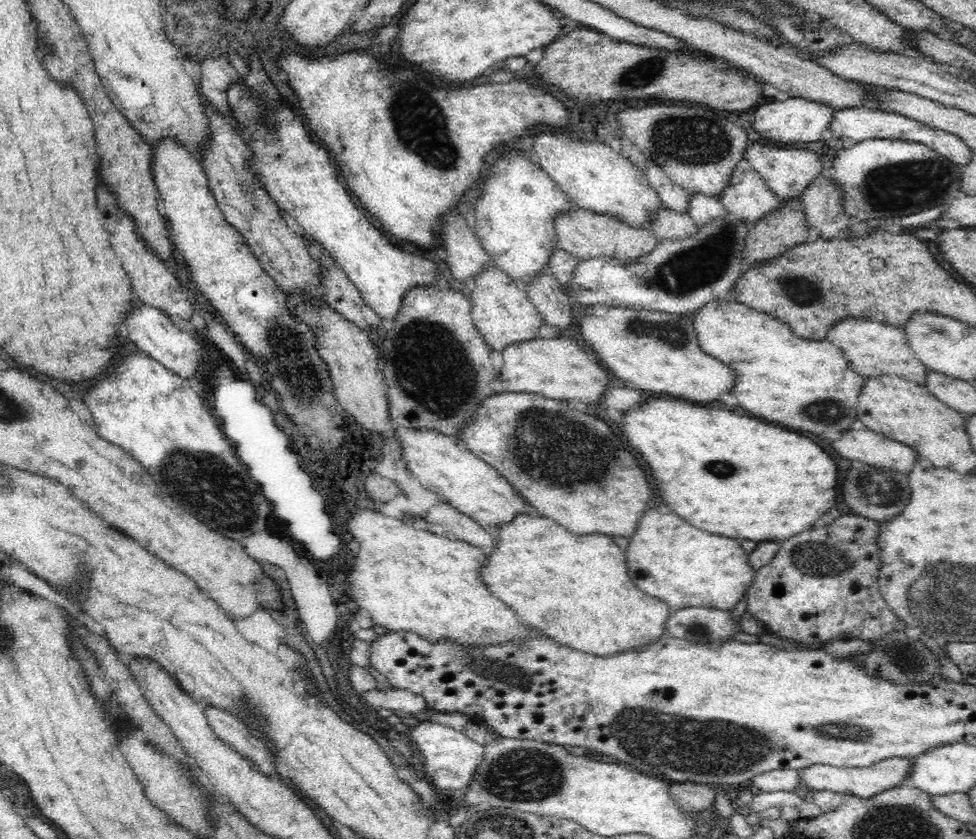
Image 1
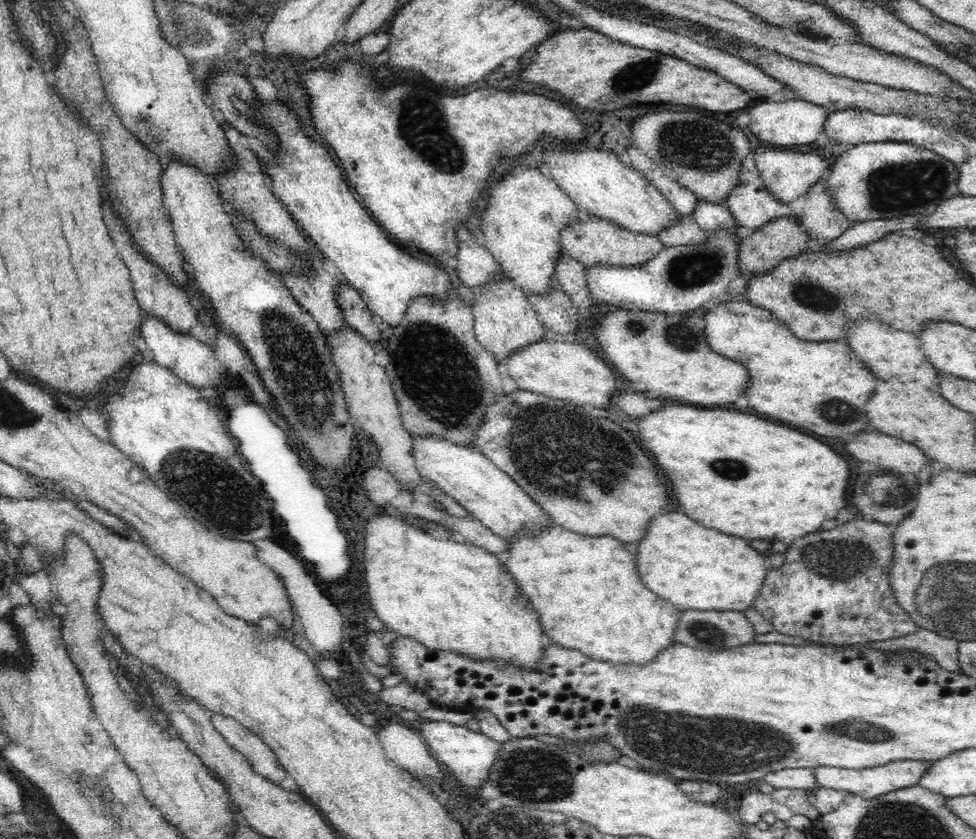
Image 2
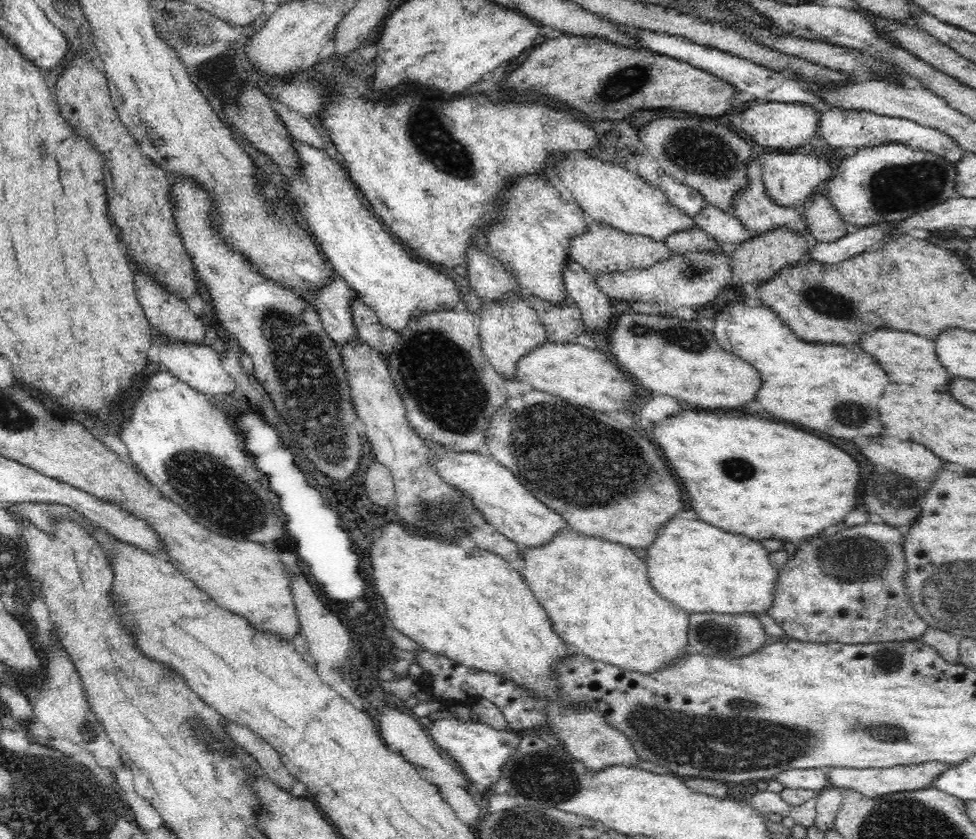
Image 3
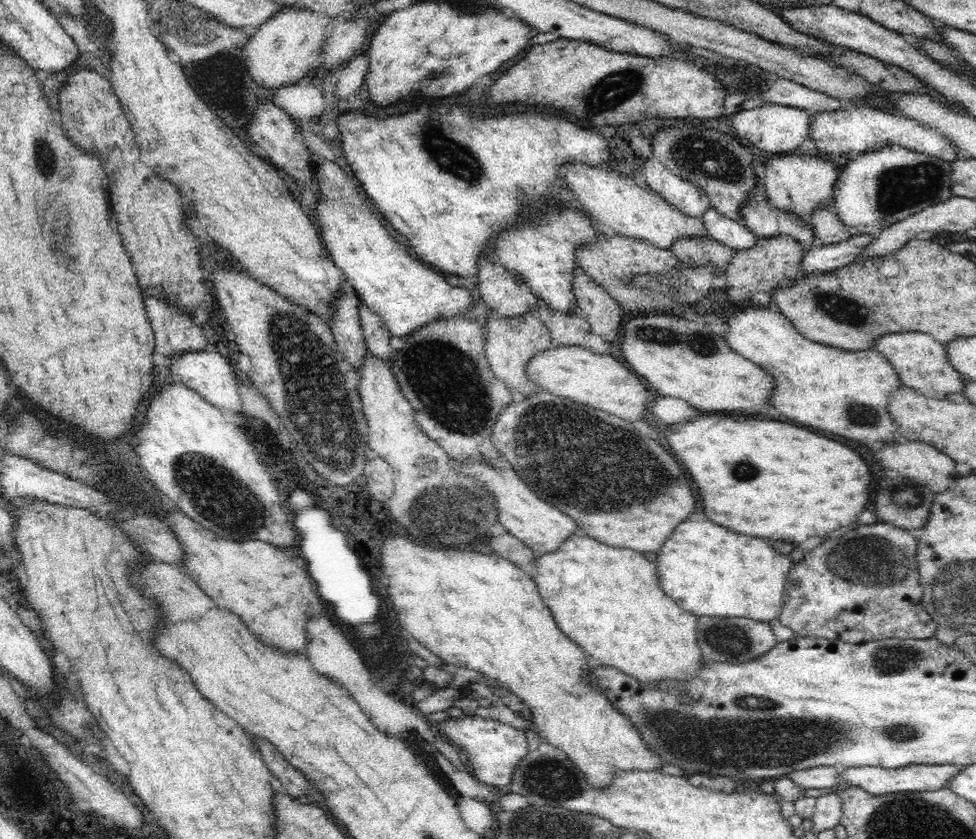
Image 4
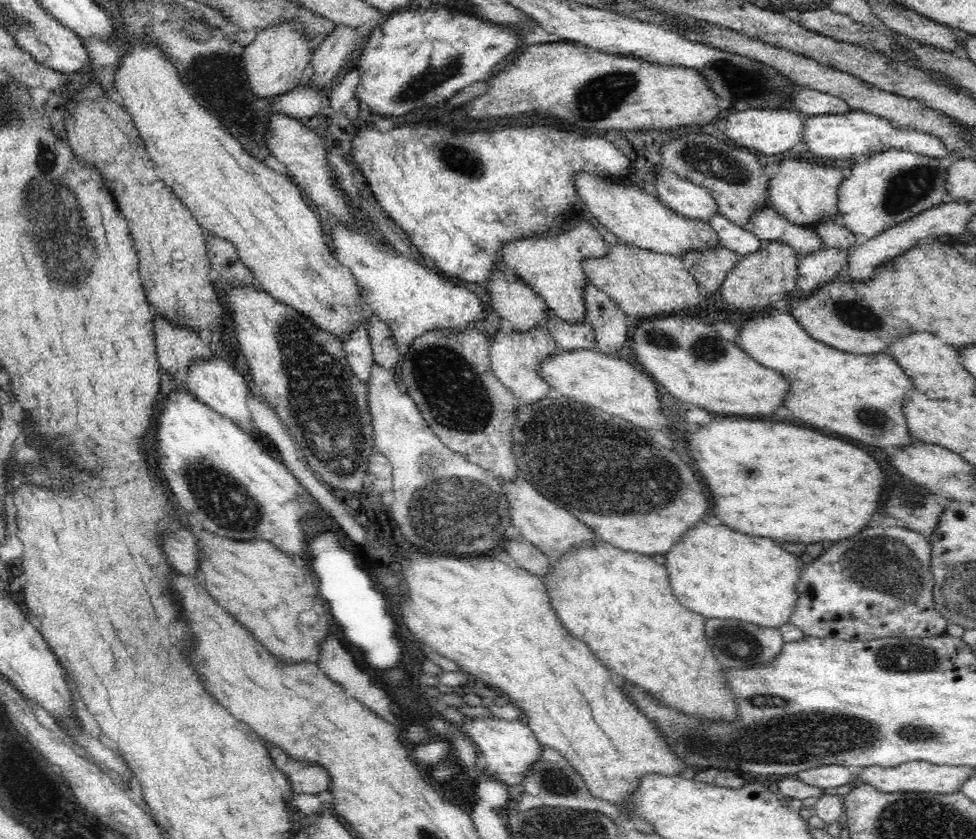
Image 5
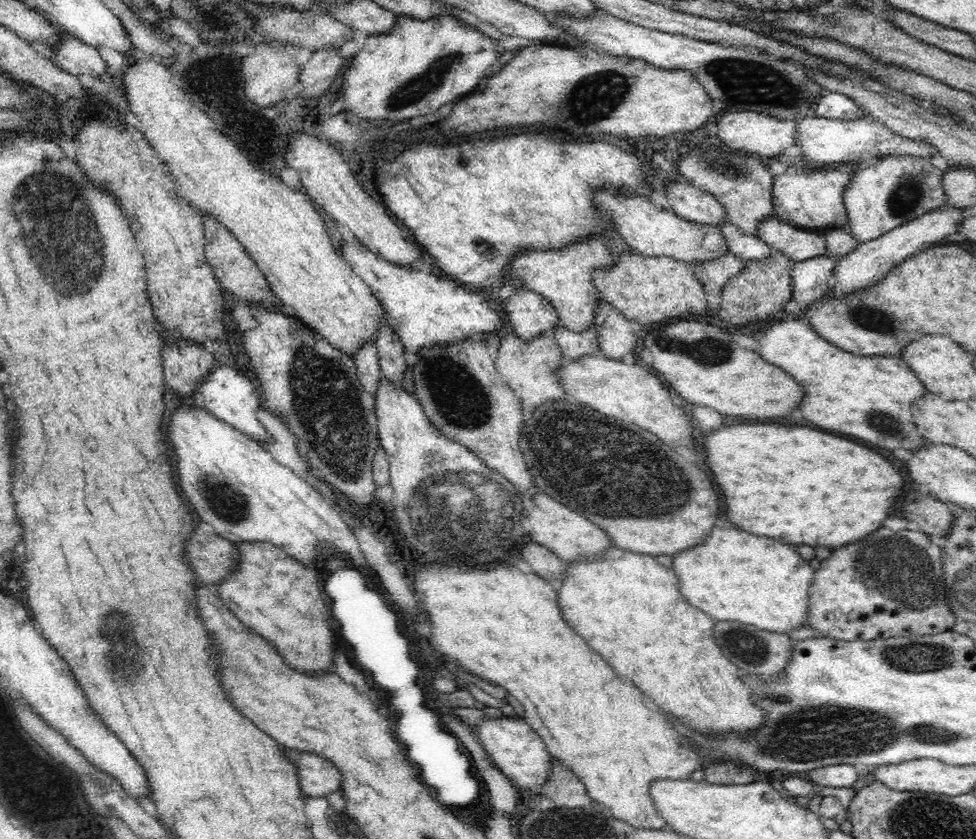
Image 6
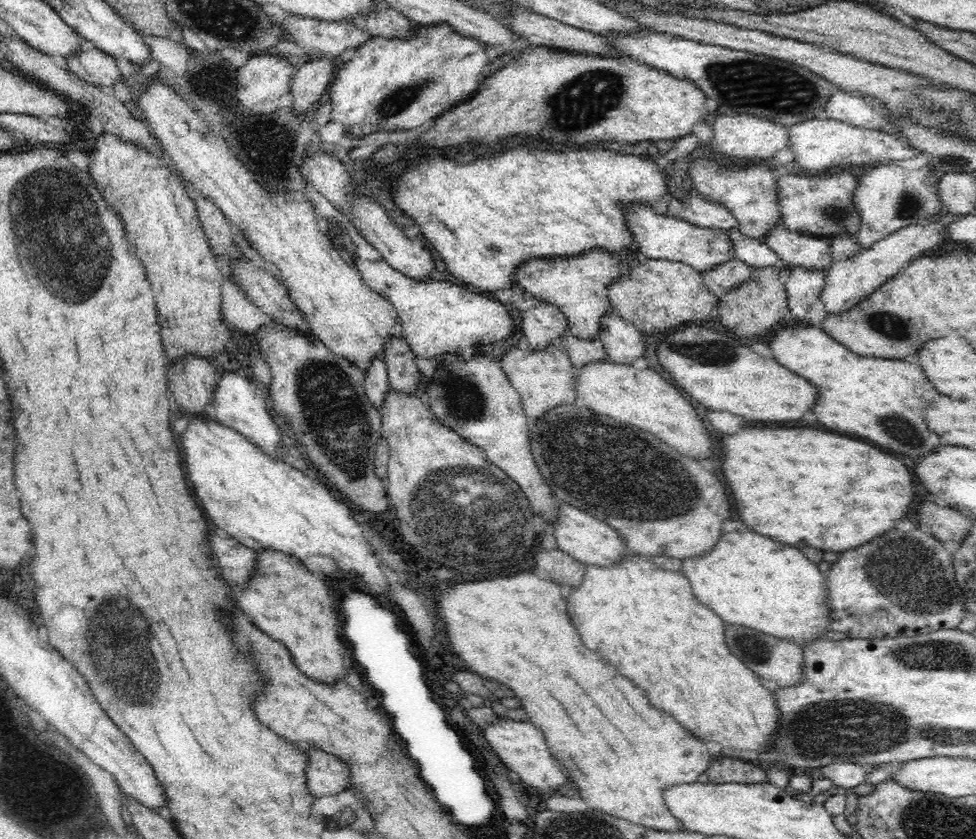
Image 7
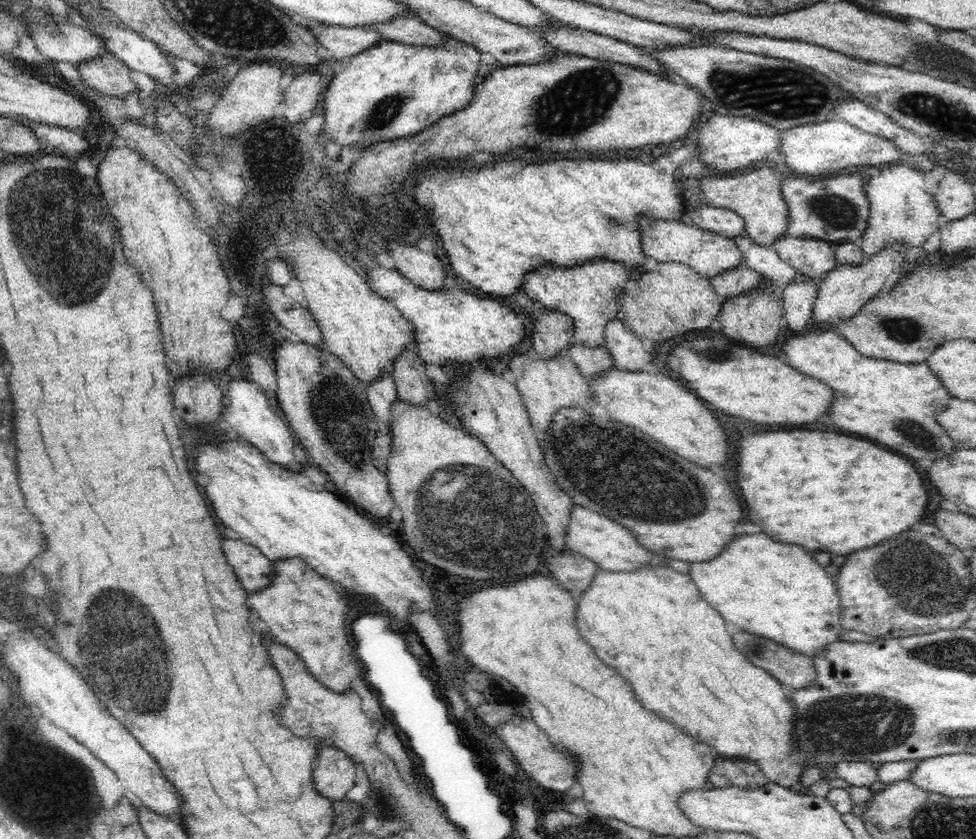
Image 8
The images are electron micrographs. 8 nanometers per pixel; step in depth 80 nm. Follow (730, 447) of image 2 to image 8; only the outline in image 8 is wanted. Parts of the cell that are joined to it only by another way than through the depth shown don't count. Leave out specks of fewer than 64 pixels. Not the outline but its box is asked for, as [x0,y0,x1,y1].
[734,430,930,556]

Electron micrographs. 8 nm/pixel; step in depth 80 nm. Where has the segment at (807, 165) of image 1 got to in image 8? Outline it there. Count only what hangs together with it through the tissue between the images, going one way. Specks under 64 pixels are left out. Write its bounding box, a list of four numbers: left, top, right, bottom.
[780,172,869,246]

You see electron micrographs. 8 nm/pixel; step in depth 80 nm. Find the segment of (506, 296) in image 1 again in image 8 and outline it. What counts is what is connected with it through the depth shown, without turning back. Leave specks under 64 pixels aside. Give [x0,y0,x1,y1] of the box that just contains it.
[507,352,594,434]

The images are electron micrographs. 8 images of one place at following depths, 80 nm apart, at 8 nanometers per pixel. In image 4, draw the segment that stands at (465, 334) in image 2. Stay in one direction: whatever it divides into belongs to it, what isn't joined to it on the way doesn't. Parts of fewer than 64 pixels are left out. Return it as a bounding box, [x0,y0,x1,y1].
[390,314,513,466]

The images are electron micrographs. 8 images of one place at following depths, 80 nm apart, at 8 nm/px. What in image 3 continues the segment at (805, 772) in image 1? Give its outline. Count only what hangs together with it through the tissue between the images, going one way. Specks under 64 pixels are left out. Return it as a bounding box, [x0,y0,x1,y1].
[826,762,951,798]

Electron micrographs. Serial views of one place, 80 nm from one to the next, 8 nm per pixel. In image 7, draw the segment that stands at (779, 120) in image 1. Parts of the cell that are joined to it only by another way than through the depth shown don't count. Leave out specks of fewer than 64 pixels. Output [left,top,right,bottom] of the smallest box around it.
[710,112,788,164]

